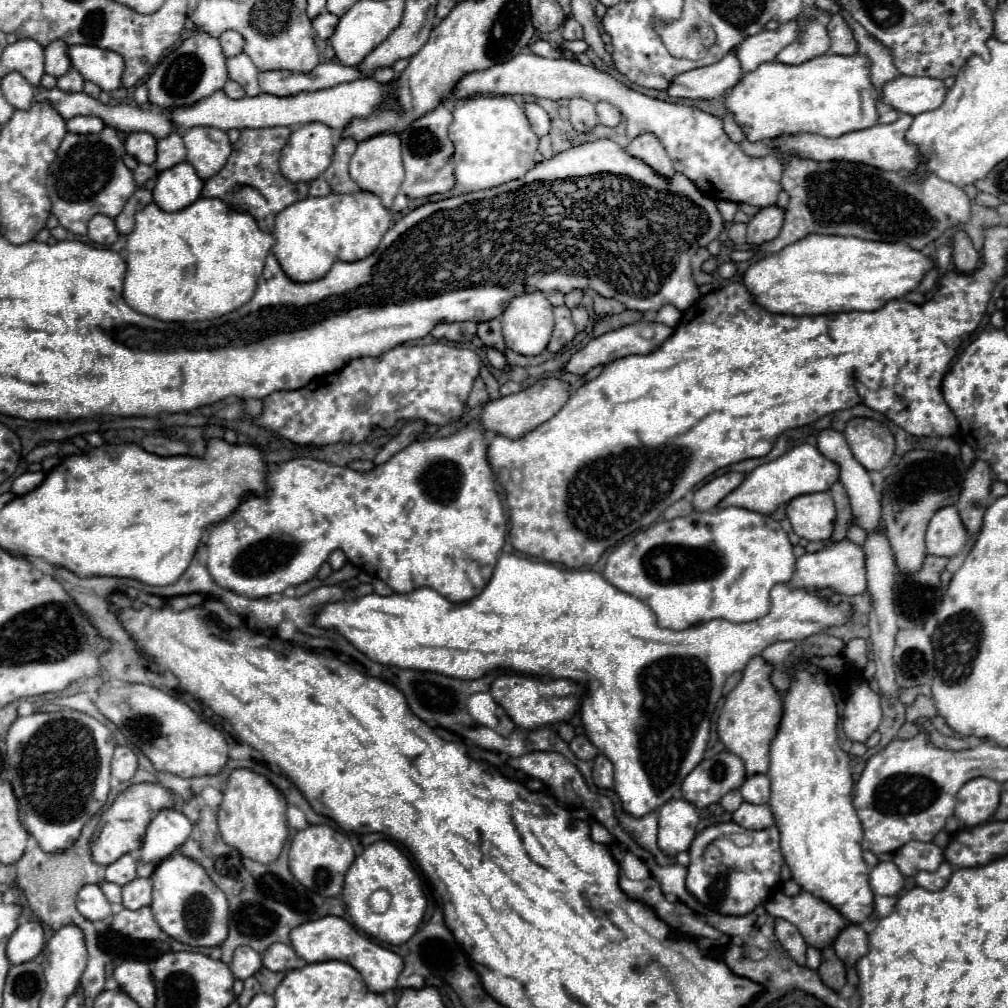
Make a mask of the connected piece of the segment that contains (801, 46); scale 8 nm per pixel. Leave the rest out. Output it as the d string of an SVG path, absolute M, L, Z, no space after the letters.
M808 18L800 22L800 36L796 42L786 46L776 60L782 64L802 64L810 58L828 54L830 50L830 38L826 32L826 26L818 22L816 18Z

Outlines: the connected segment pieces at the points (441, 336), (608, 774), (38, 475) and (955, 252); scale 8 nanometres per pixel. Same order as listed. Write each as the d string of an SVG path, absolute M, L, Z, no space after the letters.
M452 322L452 324L438 324L432 330L432 336L436 340L448 340L448 342L472 342L476 336L476 322Z
M598 754L594 758L594 784L598 788L612 788L612 784L614 784L614 766L602 754Z
M27 471L12 481L11 490L15 495L23 495L39 486L44 478L45 473L42 471Z
M954 230L952 234L952 256L954 256L956 270L964 274L974 272L980 264L980 254L964 230Z

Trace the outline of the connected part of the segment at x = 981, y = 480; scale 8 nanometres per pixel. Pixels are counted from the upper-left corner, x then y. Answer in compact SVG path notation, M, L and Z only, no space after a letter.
M976 460L972 468L966 472L964 488L962 494L956 502L958 514L962 518L964 528L968 530L968 538L972 540L980 528L982 528L982 518L984 518L984 508L988 508L988 498L990 498L990 466L982 460Z

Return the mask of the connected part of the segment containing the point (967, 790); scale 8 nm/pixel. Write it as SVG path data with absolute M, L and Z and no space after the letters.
M974 778L960 788L954 814L964 826L978 826L992 818L998 802L1000 784L990 778Z

